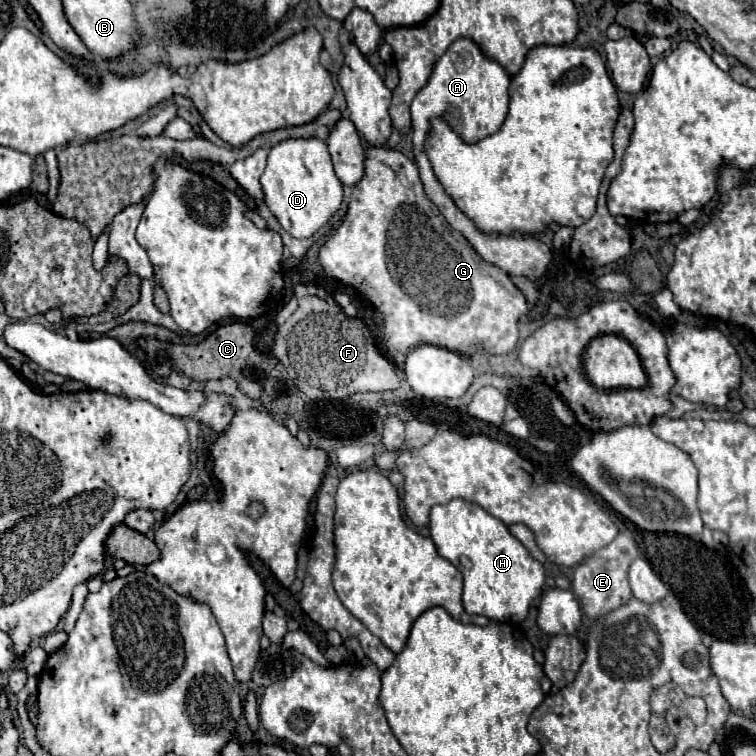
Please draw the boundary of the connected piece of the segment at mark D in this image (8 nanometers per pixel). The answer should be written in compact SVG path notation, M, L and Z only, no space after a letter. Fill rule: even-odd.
M289 138L279 144L275 144L267 158L267 168L261 174L261 188L265 194L265 204L277 216L279 224L295 238L309 238L313 236L327 220L339 210L339 204L343 200L343 188L339 178L333 172L331 156L327 152L327 144L319 138Z

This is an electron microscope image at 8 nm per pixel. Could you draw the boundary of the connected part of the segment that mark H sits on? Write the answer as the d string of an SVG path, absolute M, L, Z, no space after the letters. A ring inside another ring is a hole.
M453 498L447 504L433 506L429 514L429 534L437 546L437 552L463 574L463 608L467 614L481 614L491 620L521 622L527 616L531 602L543 592L545 570L541 562L529 554L529 550L509 532L509 528L499 518L485 512L479 504L467 502L463 498ZM463 560L469 560L471 564L467 566Z

